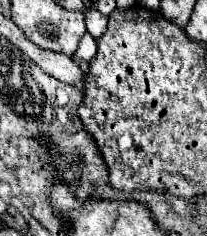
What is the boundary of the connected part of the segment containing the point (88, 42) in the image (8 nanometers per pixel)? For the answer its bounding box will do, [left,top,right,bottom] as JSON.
[74,34,98,62]

